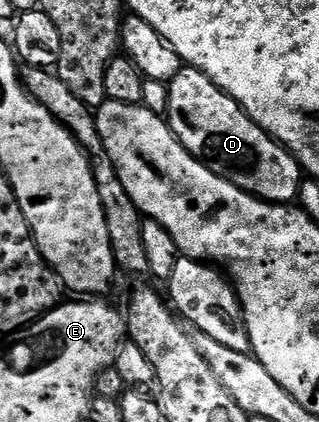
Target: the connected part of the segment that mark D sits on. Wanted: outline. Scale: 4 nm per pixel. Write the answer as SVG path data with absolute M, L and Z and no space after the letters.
M185 65L168 83L166 121L192 155L248 194L277 204L292 204L299 199L302 167L295 156L195 66Z

